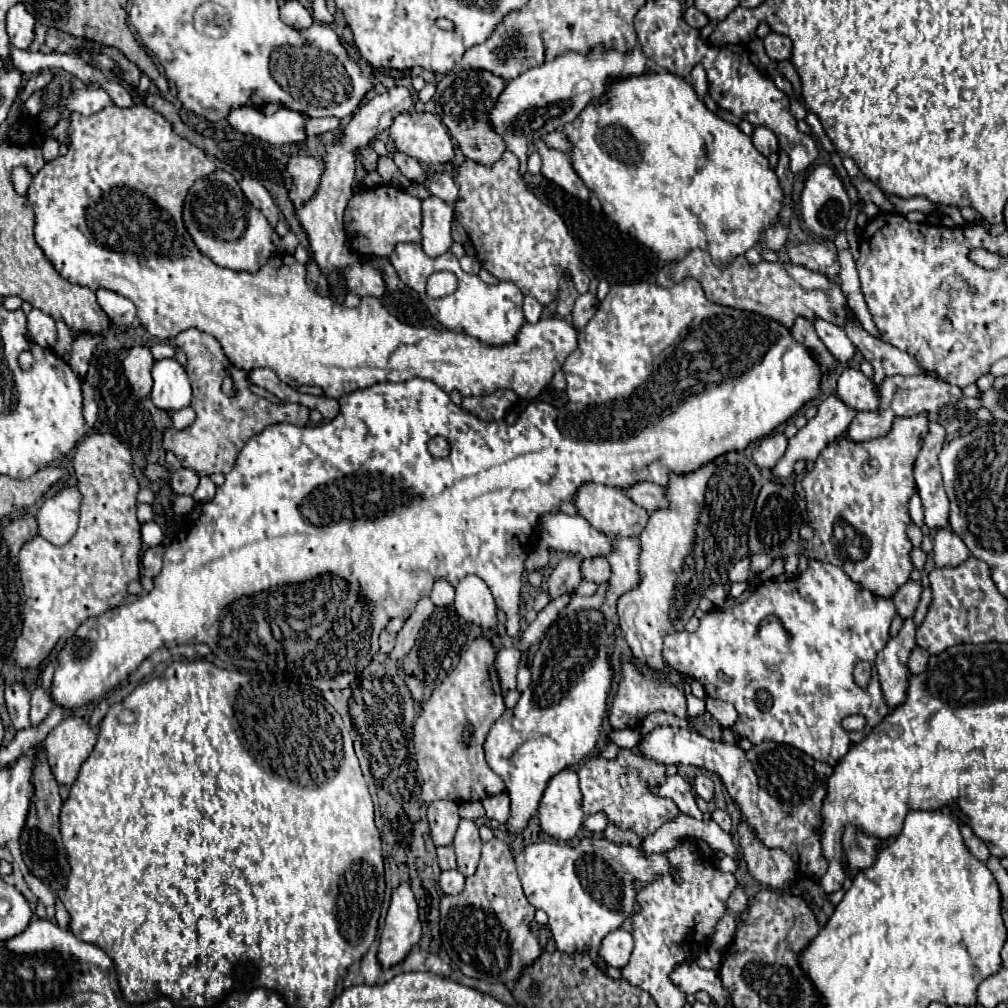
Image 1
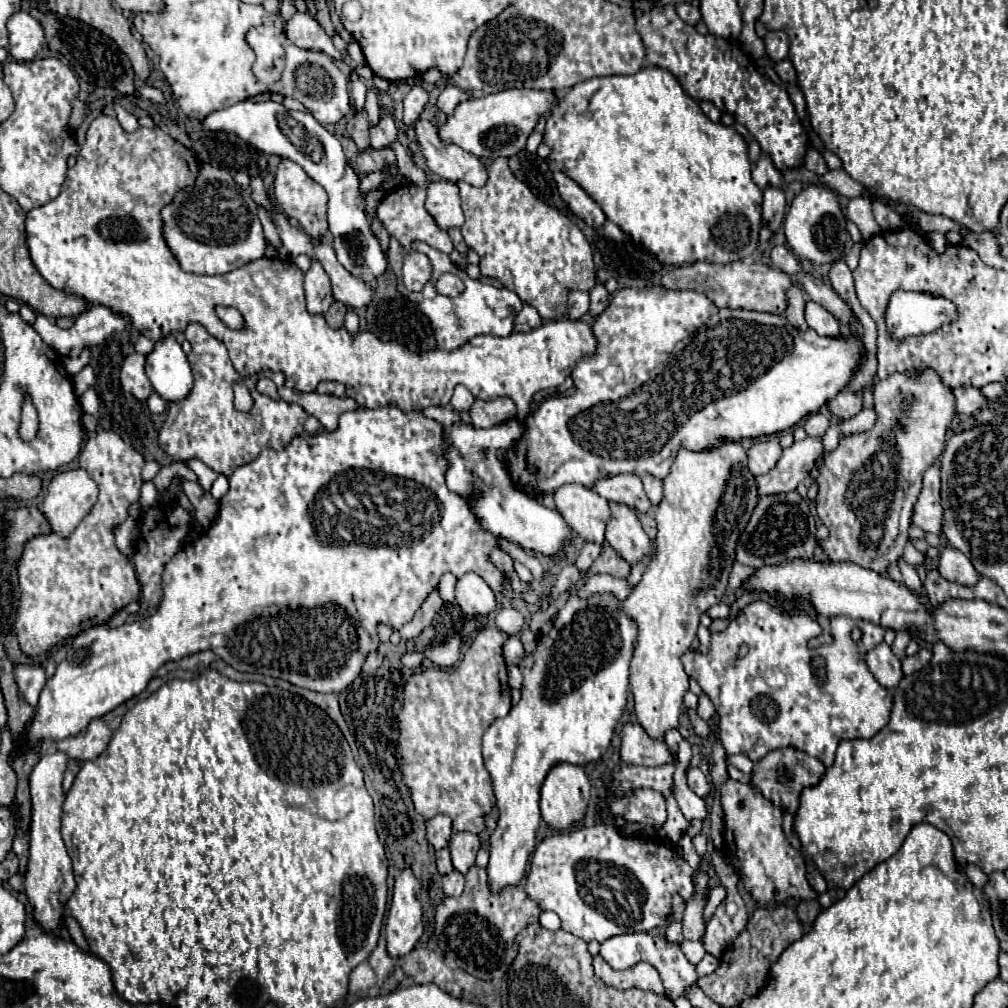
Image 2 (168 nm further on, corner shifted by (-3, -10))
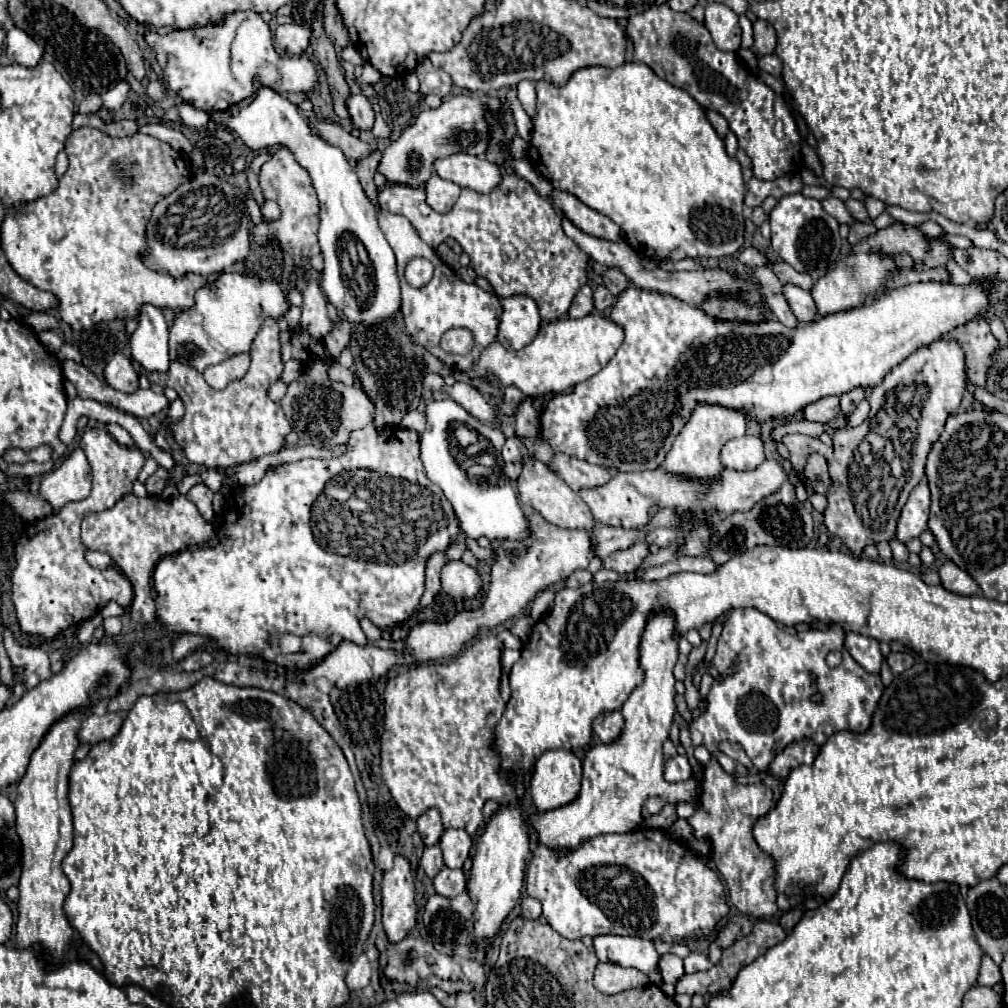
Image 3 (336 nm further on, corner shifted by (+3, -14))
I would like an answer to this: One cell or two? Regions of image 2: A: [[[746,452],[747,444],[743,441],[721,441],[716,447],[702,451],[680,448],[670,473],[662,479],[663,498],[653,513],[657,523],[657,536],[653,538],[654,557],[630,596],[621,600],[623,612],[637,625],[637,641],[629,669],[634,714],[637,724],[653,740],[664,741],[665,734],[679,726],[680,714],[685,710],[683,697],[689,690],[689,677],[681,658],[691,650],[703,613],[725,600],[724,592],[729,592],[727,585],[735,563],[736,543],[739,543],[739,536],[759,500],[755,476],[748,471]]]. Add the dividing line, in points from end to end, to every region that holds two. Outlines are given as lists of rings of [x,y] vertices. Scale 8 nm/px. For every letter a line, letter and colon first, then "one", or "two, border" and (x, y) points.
A: one

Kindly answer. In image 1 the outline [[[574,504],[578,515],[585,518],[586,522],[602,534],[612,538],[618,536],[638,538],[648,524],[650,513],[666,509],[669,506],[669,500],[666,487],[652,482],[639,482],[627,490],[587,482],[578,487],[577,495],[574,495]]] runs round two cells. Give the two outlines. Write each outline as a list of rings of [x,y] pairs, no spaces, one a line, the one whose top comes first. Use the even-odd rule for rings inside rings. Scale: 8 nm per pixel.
[[[582,483],[581,487],[578,487],[577,495],[574,495],[574,504],[577,507],[578,515],[585,518],[585,521],[589,522],[594,529],[612,538],[618,536],[638,538],[650,518],[650,512],[635,504],[631,498],[626,497],[622,489],[605,486],[605,484]]]
[[[639,482],[635,486],[622,491],[626,494],[626,497],[631,498],[635,504],[645,508],[650,513],[666,509],[669,506],[666,487],[652,482]]]

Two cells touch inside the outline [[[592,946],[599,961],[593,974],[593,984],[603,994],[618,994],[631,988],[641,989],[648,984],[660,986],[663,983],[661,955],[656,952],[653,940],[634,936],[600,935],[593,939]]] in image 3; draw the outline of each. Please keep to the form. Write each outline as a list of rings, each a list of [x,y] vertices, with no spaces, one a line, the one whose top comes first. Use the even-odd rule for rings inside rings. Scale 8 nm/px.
[[[600,935],[593,939],[593,948],[599,962],[634,968],[643,973],[651,984],[660,986],[661,955],[656,952],[653,940],[634,936]]]
[[[599,962],[593,974],[593,984],[603,994],[611,995],[631,988],[645,988],[651,983],[643,973],[636,972],[634,968]]]

